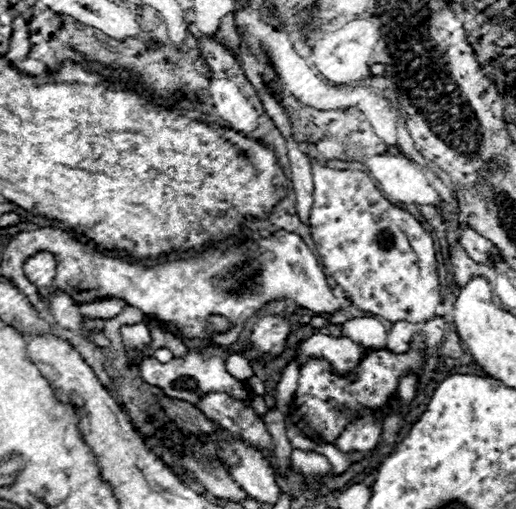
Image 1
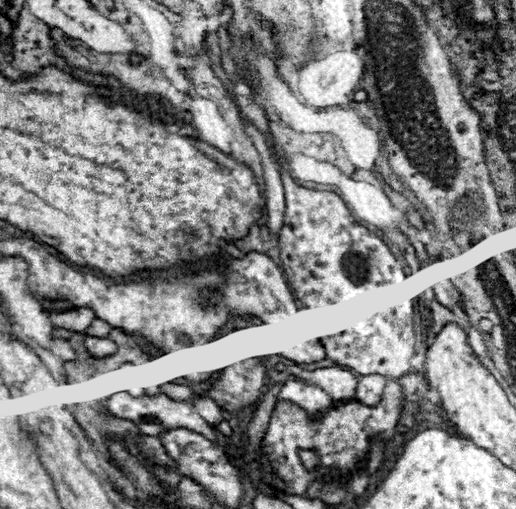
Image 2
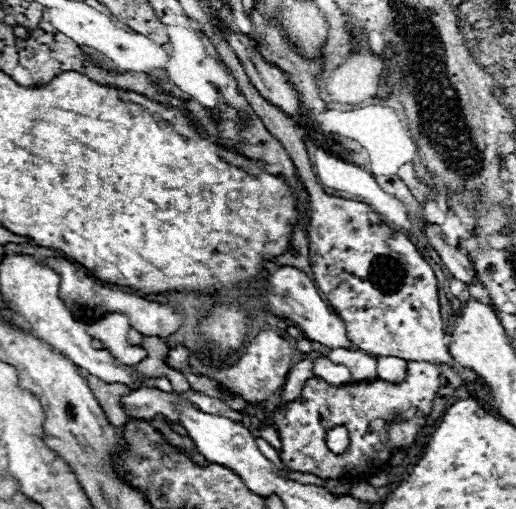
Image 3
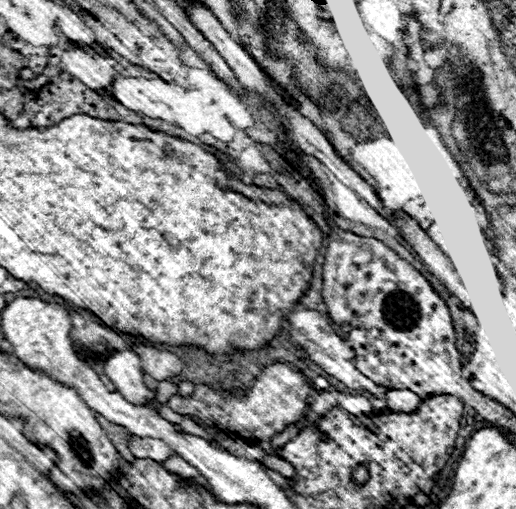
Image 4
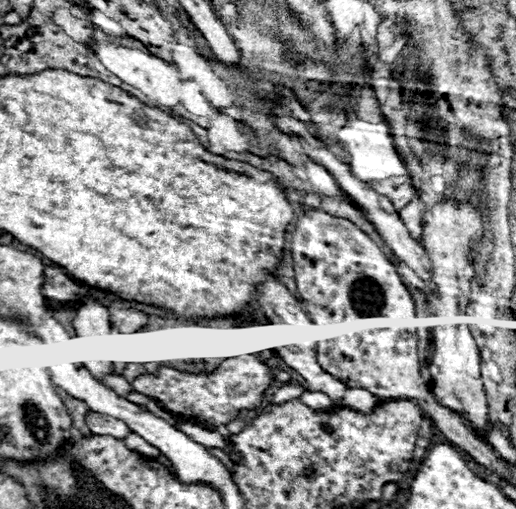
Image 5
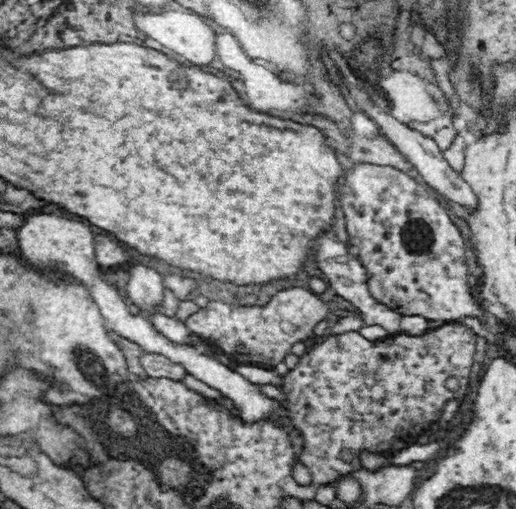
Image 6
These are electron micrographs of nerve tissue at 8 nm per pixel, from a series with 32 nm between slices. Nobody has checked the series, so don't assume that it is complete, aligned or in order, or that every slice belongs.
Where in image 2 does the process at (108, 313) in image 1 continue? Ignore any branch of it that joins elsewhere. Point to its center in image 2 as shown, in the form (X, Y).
(77, 321)

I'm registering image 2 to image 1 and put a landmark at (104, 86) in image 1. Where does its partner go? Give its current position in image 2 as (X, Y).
(85, 98)

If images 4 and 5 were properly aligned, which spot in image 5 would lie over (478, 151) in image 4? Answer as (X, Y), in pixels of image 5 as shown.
(423, 149)

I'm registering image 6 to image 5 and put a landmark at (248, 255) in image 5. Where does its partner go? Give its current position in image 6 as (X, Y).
(297, 215)

